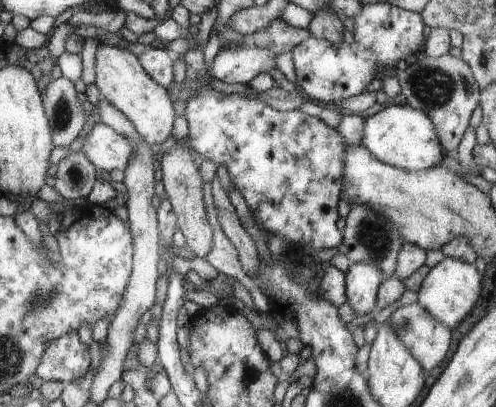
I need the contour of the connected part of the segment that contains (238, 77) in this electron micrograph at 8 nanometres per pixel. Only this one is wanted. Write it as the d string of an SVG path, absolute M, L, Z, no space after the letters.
M252 46L241 49L221 49L218 52L210 76L228 84L246 84L258 74L274 72L277 54L270 48Z

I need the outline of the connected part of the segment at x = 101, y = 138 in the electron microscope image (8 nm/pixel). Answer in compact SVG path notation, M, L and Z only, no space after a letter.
M99 123L94 124L88 132L81 150L96 168L109 173L111 170L124 172L130 164L134 146L126 136L118 134L104 123Z

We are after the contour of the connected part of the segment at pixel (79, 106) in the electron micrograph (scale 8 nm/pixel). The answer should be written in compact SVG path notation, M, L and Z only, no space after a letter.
M66 77L52 78L50 84L42 90L46 116L52 126L54 146L68 147L81 135L87 121L83 104L78 101L74 83Z

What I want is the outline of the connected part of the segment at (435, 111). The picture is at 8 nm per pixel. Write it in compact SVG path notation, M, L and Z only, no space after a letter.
M450 54L438 58L420 55L419 60L405 70L399 70L395 77L400 81L406 104L425 111L433 119L447 154L455 155L462 135L468 128L472 111L479 106L479 86L470 66L461 57Z

